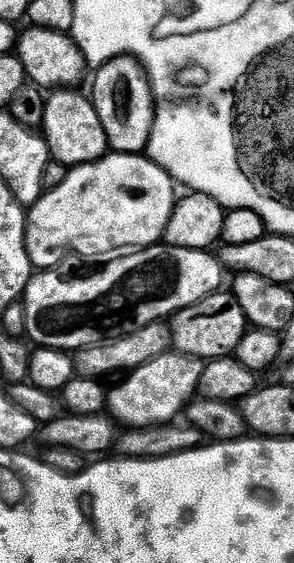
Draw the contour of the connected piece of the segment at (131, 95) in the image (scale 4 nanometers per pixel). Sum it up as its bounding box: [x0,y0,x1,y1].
[90,55,156,155]

